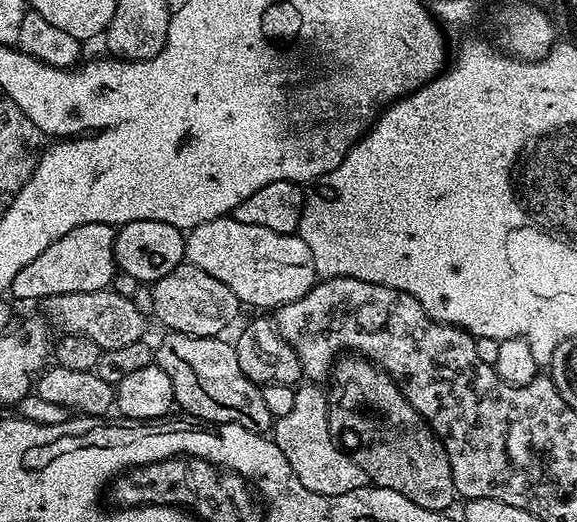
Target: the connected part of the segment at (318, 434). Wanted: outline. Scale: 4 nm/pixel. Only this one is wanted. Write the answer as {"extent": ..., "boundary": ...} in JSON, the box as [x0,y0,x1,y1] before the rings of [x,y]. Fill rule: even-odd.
{"extent":[271,384,370,496],"boundary":[[[301,384],[295,389],[295,404],[287,416],[276,419],[271,427],[273,443],[287,456],[291,472],[307,488],[319,496],[343,496],[343,492],[355,492],[370,485],[367,472],[355,464],[355,460],[337,447],[338,439],[329,427],[329,394],[320,385]]]}

